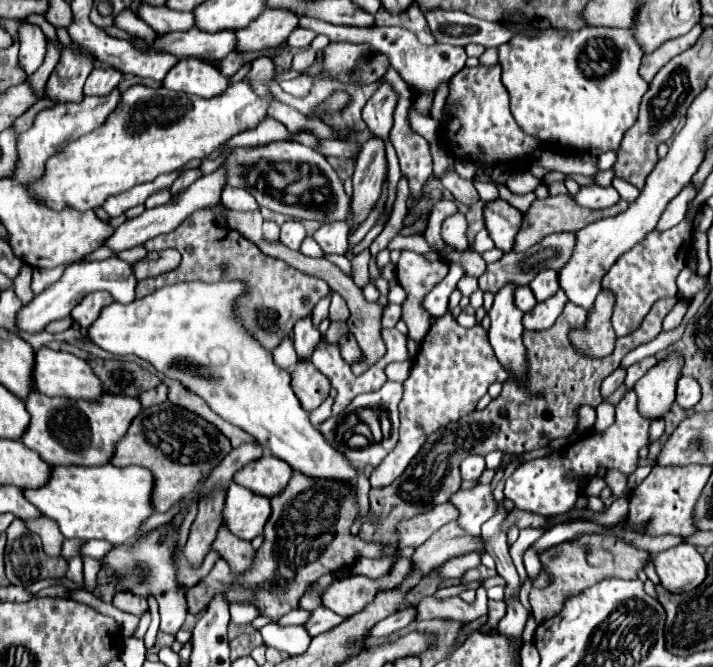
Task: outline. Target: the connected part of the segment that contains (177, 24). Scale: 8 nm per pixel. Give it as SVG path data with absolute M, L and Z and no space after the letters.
M142 4L138 10L138 16L148 22L158 34L168 34L176 30L188 30L196 26L196 20L192 20L192 12L176 12L166 6L148 6Z

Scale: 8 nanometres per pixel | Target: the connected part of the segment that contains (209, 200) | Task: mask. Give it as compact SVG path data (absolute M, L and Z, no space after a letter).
M216 170L208 176L202 176L200 180L196 180L192 186L180 190L180 194L174 194L172 200L164 206L158 206L158 208L152 208L152 210L144 210L144 214L140 214L138 218L132 218L132 220L126 220L120 228L116 228L116 232L106 240L106 246L110 246L112 250L116 252L122 252L122 250L128 250L132 246L142 246L144 242L160 236L160 234L168 234L172 230L176 230L176 226L180 226L190 214L194 214L196 210L202 210L202 208L210 208L214 204L220 202L220 194L224 190L224 170Z

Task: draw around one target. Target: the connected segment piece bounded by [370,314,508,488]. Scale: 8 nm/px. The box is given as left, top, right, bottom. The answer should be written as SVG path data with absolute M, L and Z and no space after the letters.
M452 314L440 316L420 342L418 354L412 360L410 376L404 380L404 396L400 400L400 440L382 464L372 470L372 488L392 484L392 480L396 480L406 470L408 462L418 454L428 434L476 410L476 404L488 392L488 386L492 382L504 382L506 378L508 372L494 356L488 332L482 326L462 328L456 324Z

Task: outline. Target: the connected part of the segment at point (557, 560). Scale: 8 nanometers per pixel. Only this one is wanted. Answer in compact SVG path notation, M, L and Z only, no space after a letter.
M590 534L582 536L578 542L562 542L560 546L544 552L540 556L542 568L548 570L552 576L552 586L544 590L532 590L530 592L530 606L532 606L532 616L538 624L544 620L556 616L556 612L562 610L562 602L568 596L580 594L580 590L594 586L596 582L616 576L624 580L636 580L638 572L644 570L644 566L652 560L650 552L638 550L630 542L614 536L600 536L600 534Z

